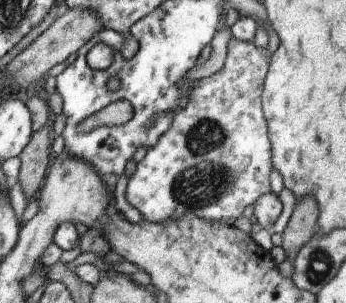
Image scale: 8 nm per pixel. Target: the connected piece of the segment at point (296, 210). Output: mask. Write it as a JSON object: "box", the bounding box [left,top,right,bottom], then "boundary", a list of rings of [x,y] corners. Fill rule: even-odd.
{"box":[281,195,318,263],"boundary":[[[311,195],[297,198],[294,201],[292,213],[283,229],[281,236],[281,247],[285,253],[285,259],[292,263],[297,250],[306,243],[310,235],[316,229],[318,218],[317,205]]]}

